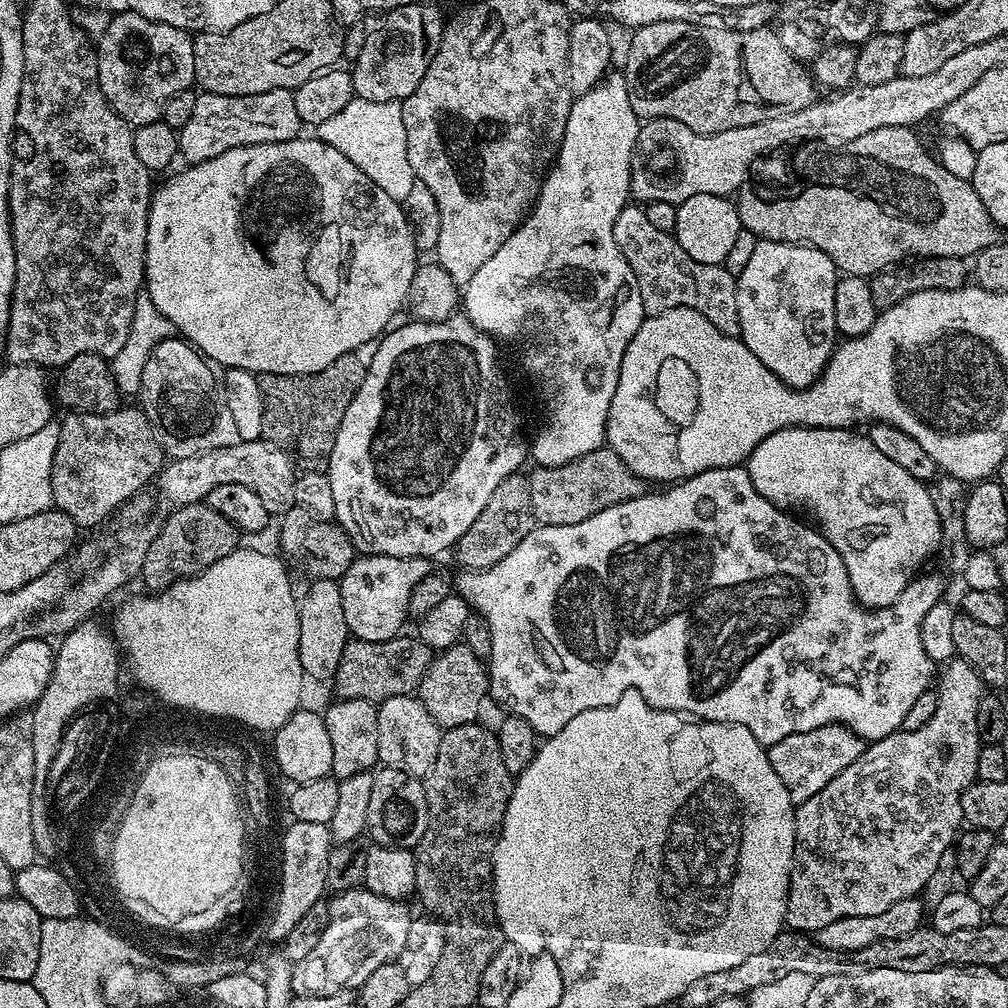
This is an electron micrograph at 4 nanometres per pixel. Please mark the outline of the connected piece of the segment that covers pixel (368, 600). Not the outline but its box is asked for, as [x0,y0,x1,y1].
[338,555,429,642]

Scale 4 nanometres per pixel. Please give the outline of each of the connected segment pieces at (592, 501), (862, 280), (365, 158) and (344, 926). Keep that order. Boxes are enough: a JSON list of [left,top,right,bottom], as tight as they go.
[[526,446,646,526],[736,240,878,388],[318,98,418,201],[292,886,414,996]]

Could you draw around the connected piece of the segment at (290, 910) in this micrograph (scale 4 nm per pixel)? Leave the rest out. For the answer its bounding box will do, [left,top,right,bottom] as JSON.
[266,822,334,942]

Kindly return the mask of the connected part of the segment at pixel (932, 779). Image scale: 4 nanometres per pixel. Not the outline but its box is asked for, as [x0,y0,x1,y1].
[784,659,986,934]

